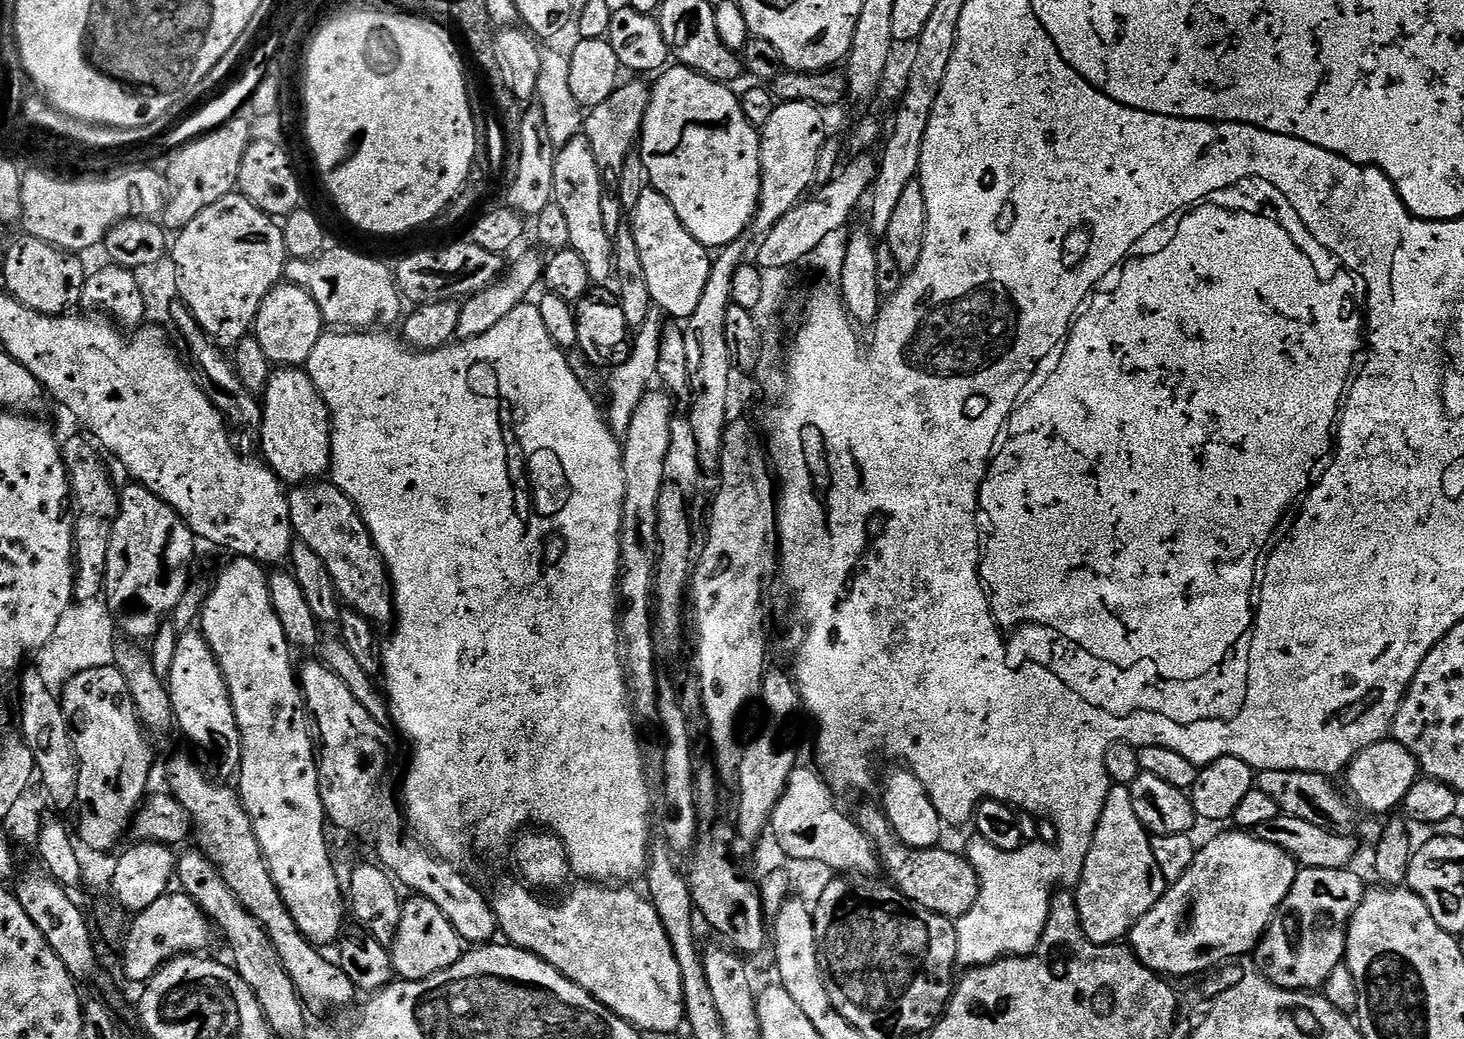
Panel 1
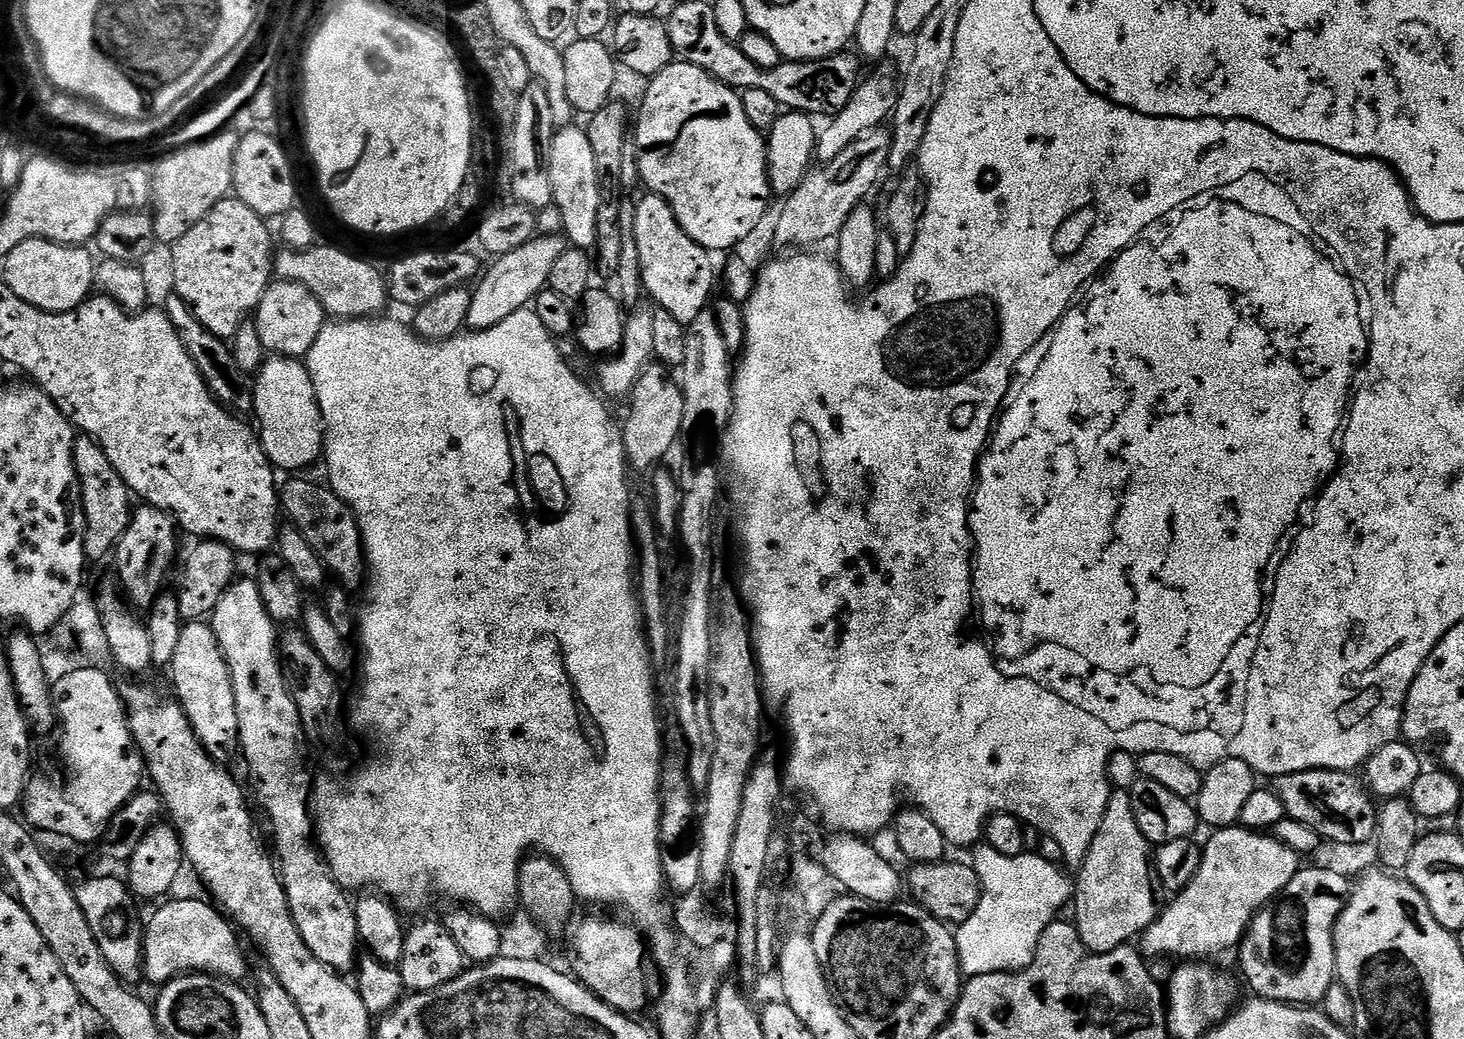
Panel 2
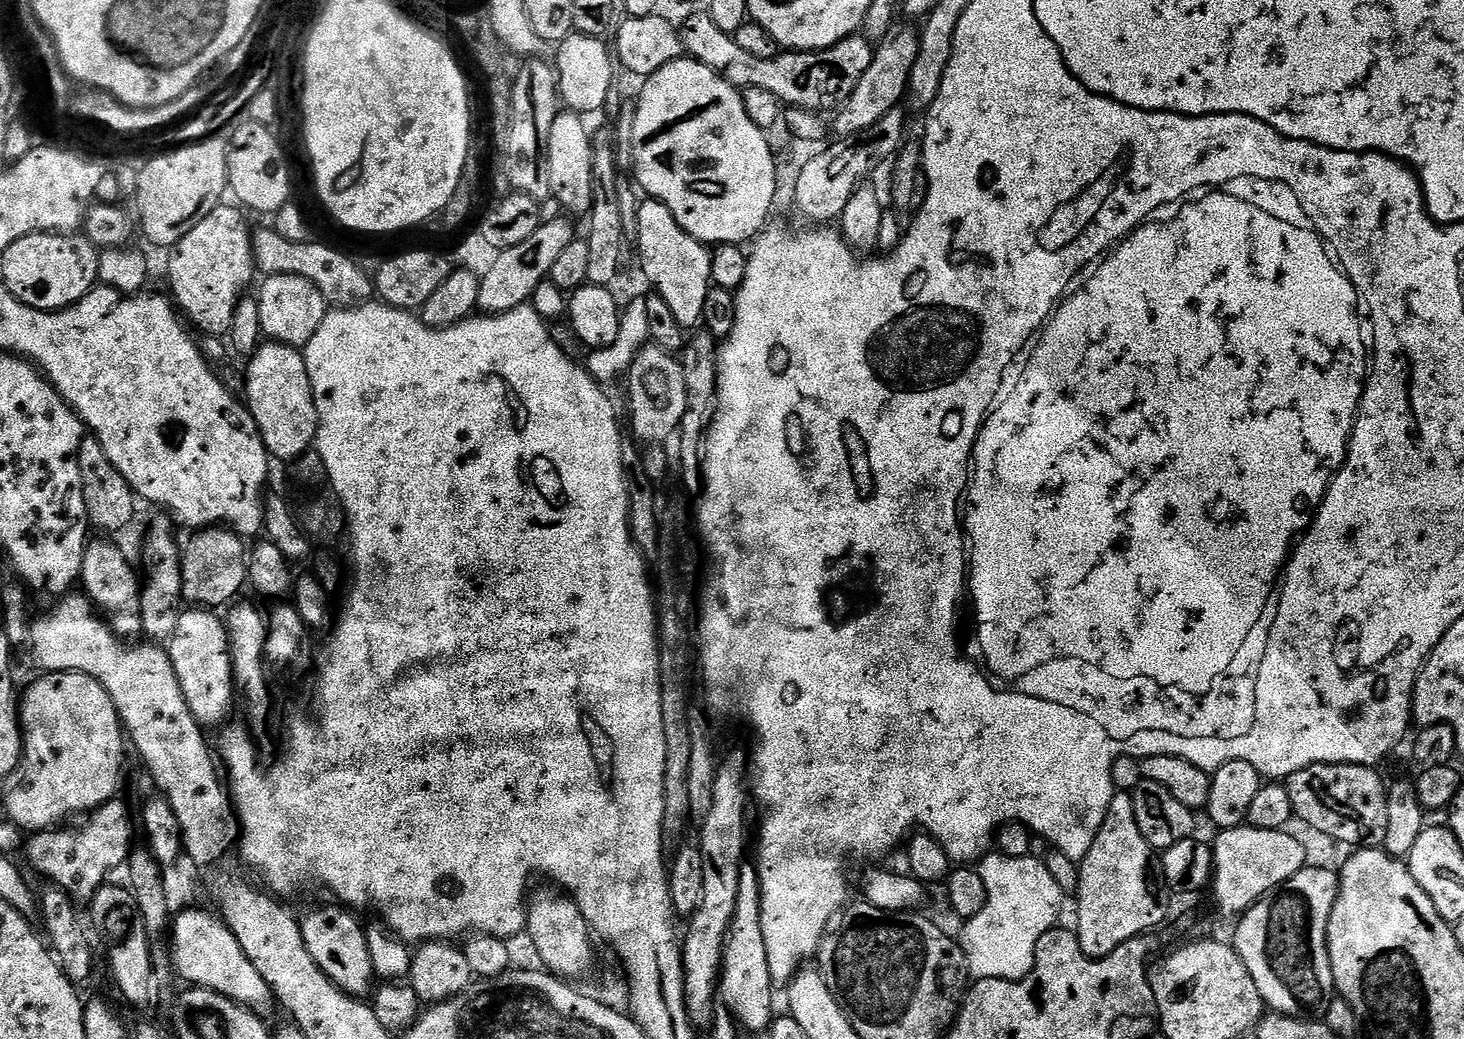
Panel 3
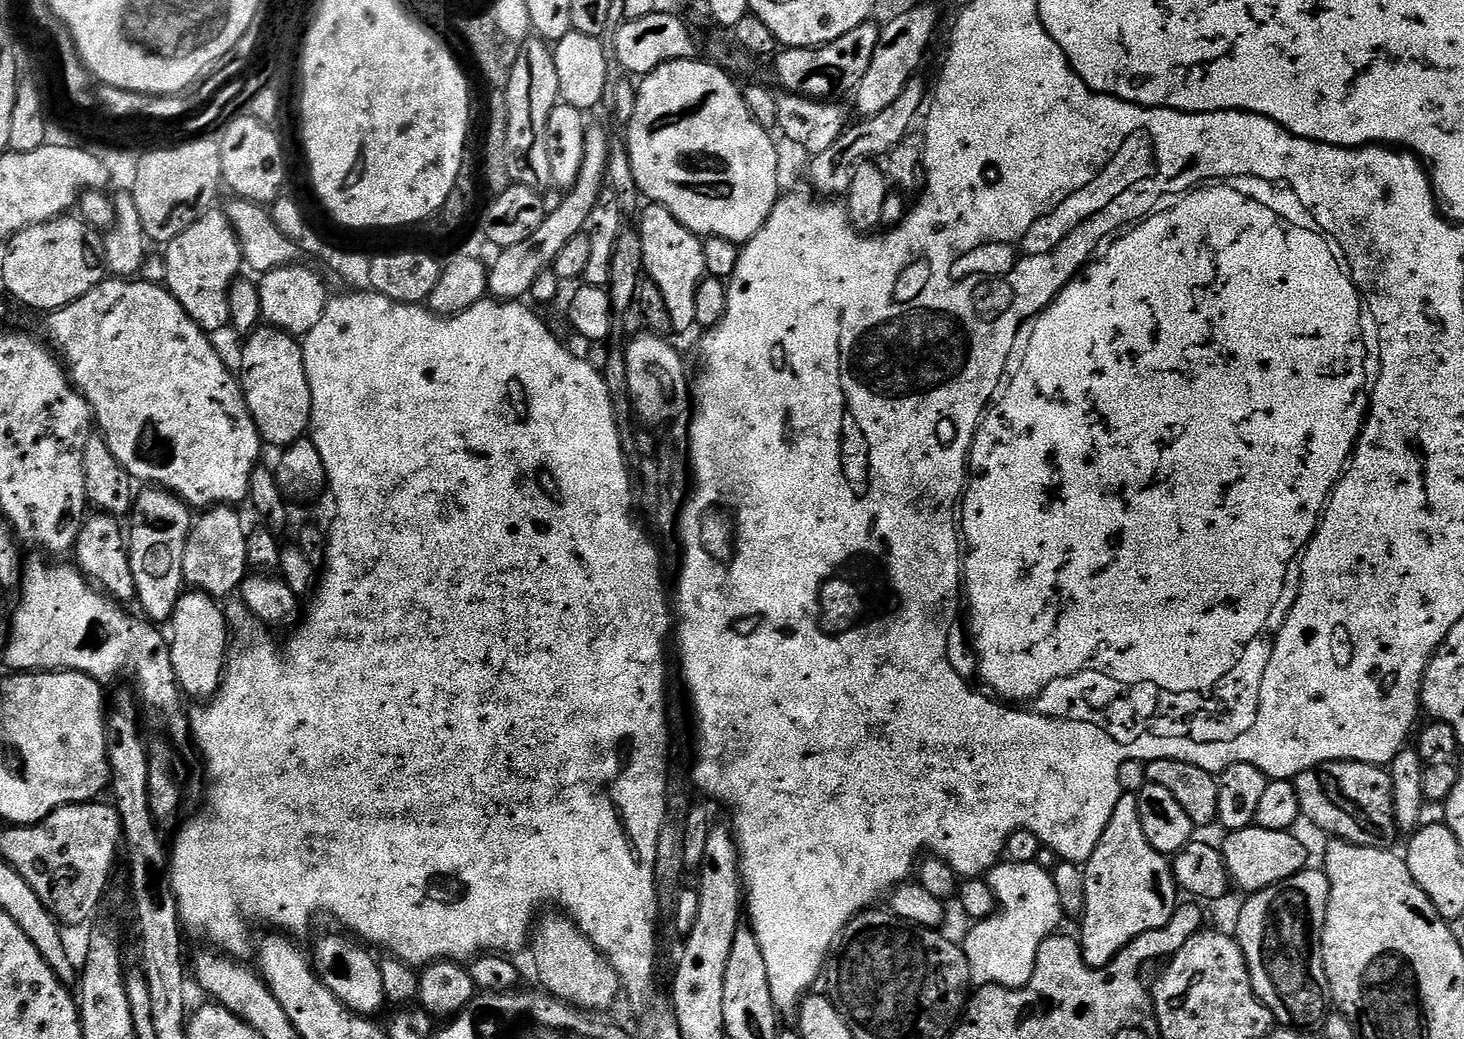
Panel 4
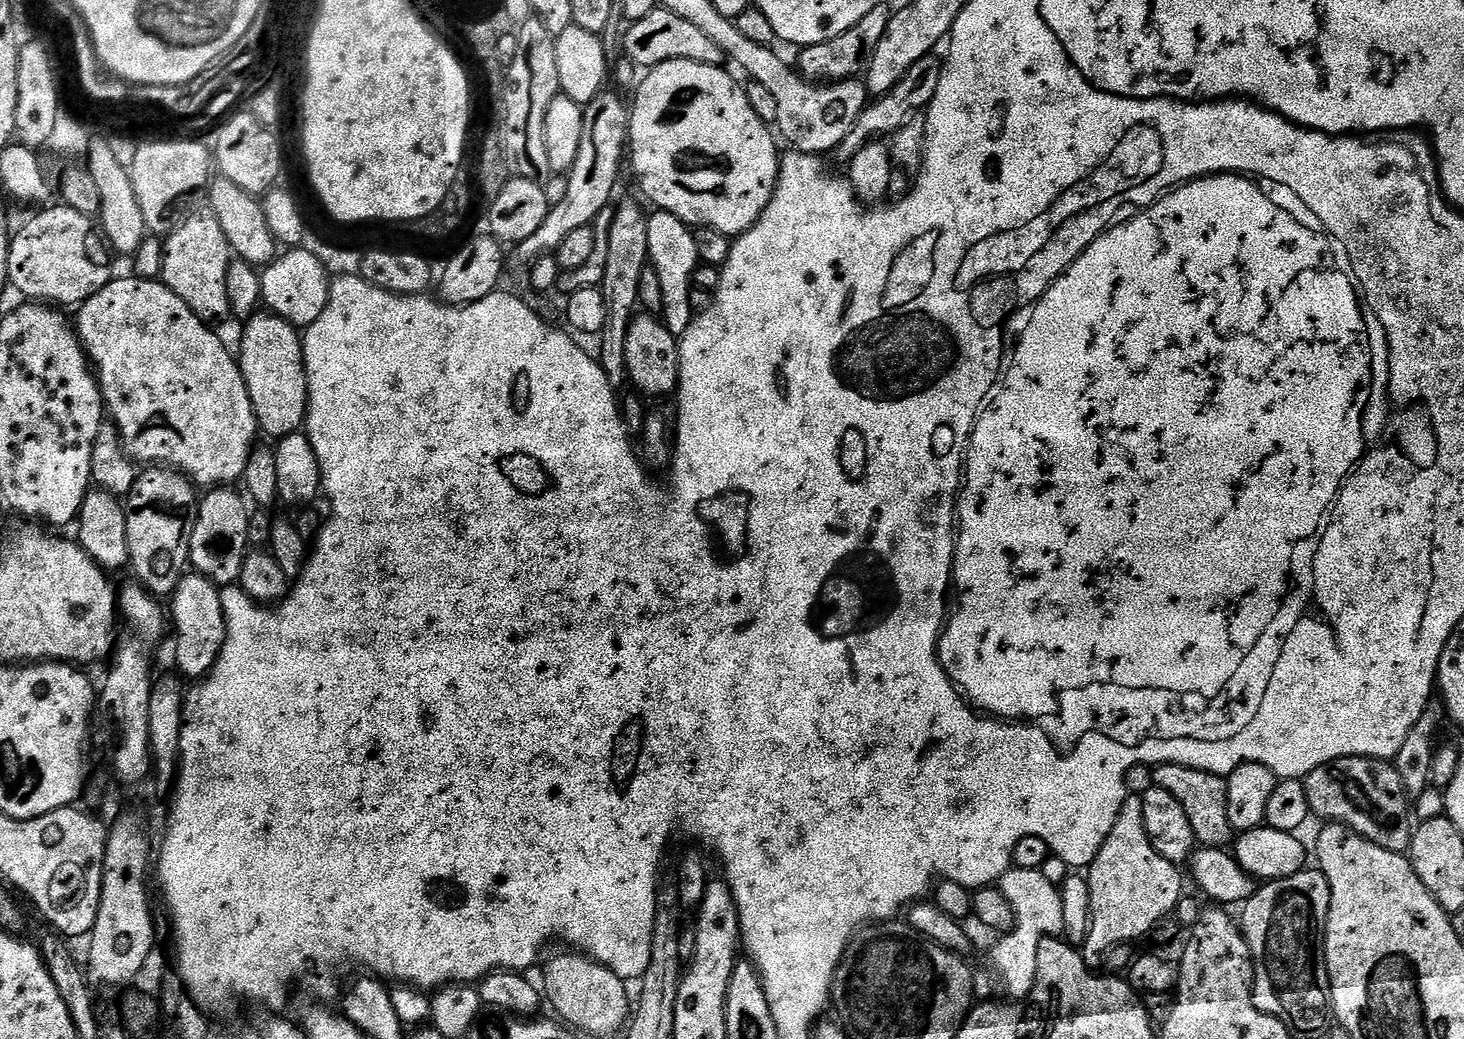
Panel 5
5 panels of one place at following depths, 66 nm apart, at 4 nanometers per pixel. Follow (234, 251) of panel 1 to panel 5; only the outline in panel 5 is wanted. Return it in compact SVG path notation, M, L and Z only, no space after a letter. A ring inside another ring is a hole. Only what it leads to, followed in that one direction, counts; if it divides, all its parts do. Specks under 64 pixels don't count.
M203 210L197 216L185 215L168 233L163 241L161 262L162 282L205 324L215 325L215 320L229 315L226 302L226 270L230 259L230 249L218 218L211 210ZM188 216L188 217L187 217Z

